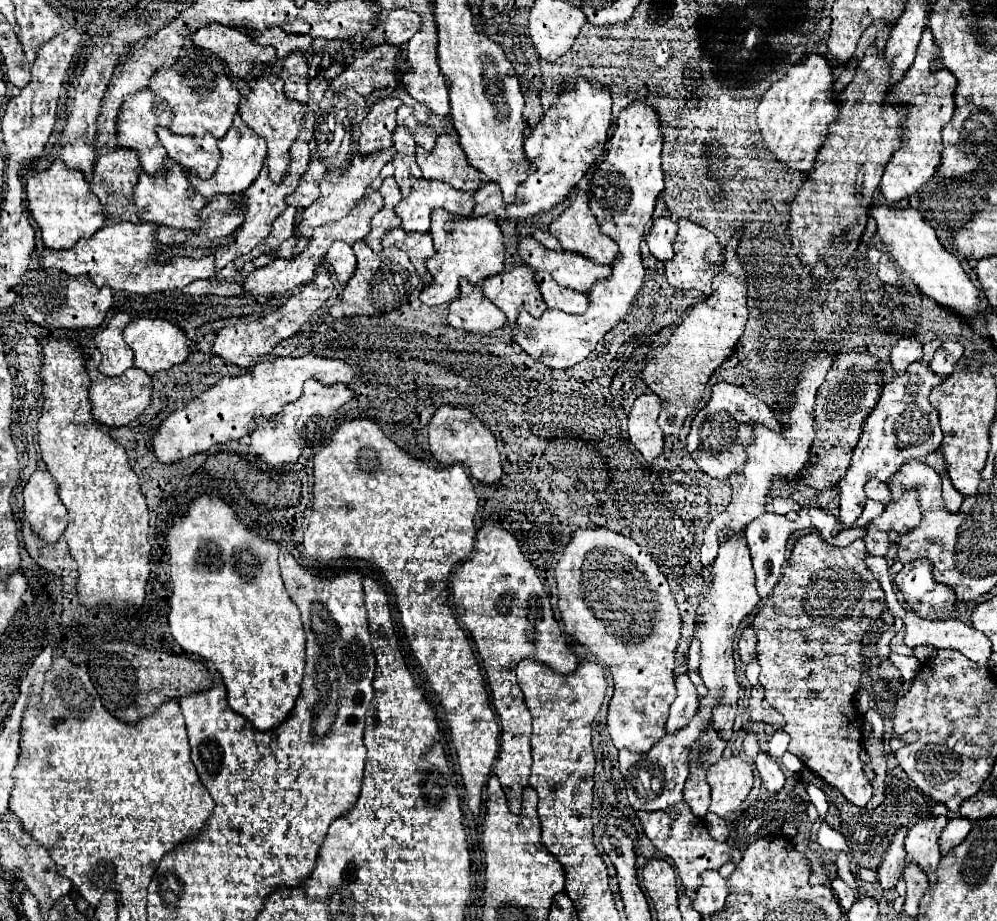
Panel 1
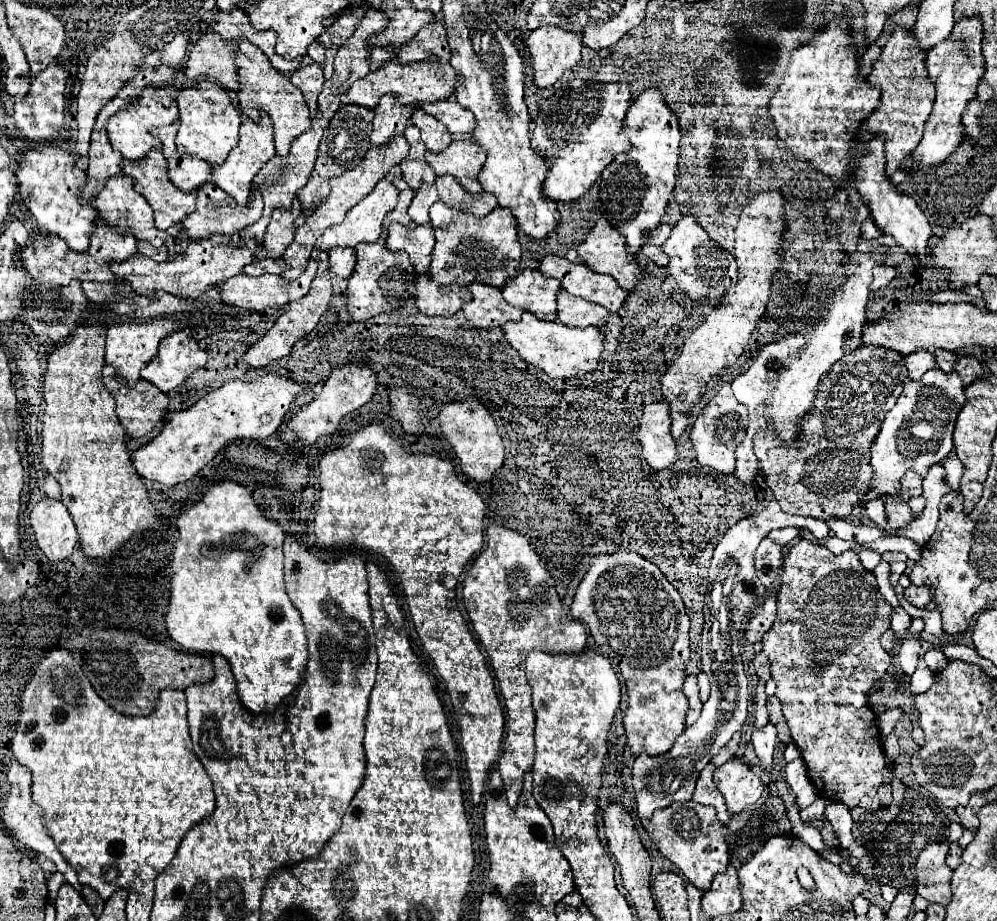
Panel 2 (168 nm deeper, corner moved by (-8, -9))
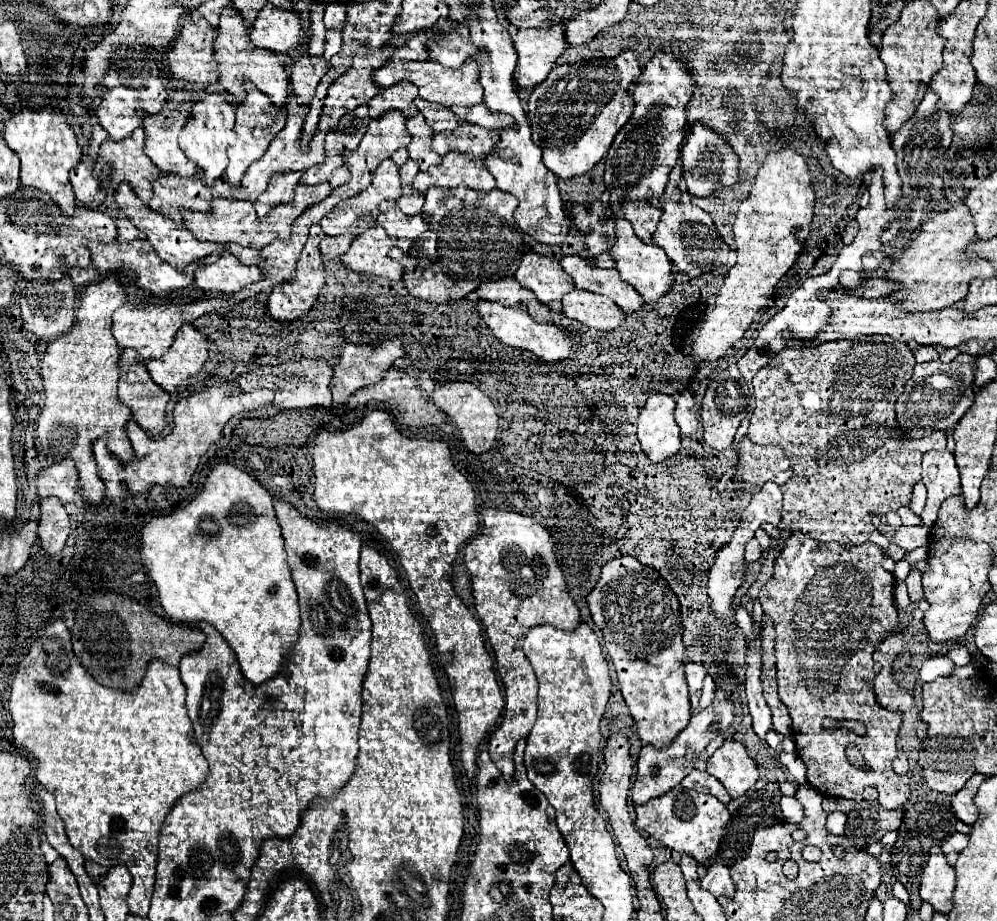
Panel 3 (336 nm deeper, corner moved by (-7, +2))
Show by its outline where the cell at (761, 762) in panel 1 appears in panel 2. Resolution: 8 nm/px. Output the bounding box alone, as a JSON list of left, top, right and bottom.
[752,721,776,767]

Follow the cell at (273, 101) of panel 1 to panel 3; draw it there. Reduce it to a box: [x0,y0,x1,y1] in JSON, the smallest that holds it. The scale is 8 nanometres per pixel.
[215,8,289,110]

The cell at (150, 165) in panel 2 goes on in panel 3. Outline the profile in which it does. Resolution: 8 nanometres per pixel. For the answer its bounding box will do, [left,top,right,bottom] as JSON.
[97,128,161,204]

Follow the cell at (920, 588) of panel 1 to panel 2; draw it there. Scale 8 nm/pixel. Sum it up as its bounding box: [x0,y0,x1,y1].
[904,583,930,609]

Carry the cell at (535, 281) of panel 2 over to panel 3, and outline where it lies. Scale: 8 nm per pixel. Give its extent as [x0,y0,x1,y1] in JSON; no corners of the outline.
[515,252,575,314]

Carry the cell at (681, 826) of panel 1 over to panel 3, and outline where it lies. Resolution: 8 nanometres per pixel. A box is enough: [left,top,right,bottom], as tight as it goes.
[635,786,731,864]

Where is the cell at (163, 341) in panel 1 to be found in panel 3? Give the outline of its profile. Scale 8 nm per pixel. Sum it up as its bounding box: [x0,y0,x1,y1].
[145,324,207,392]

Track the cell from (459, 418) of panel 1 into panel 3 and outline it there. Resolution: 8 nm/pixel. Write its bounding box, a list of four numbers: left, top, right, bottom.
[431,382,499,454]

